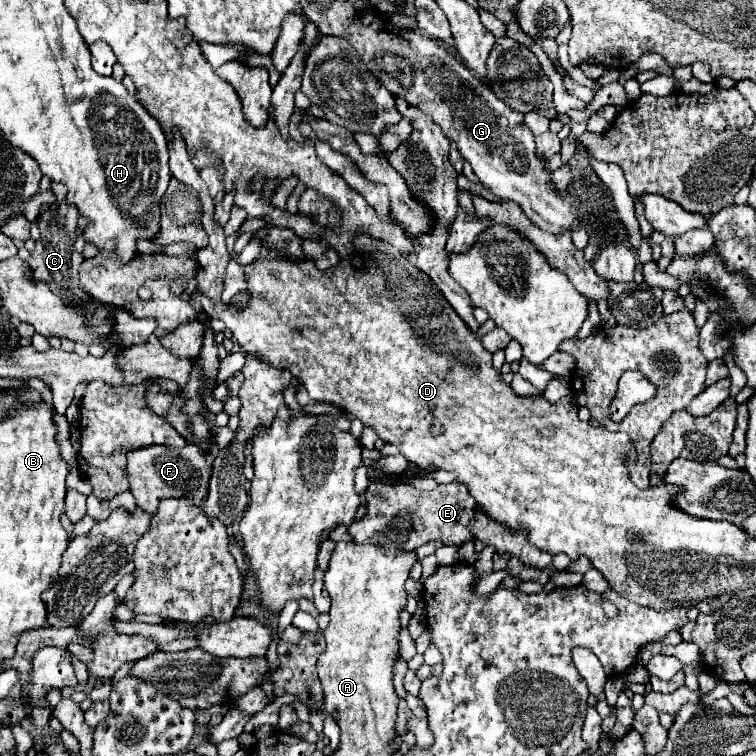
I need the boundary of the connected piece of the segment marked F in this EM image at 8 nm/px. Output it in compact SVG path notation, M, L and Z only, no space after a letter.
M188 443L182 449L172 449L168 445L140 447L136 451L128 451L126 457L128 457L126 475L130 481L130 493L144 511L156 513L158 501L168 495L188 495L188 499L192 499L194 503L202 503L206 499L210 463L206 461L206 453L194 443Z

